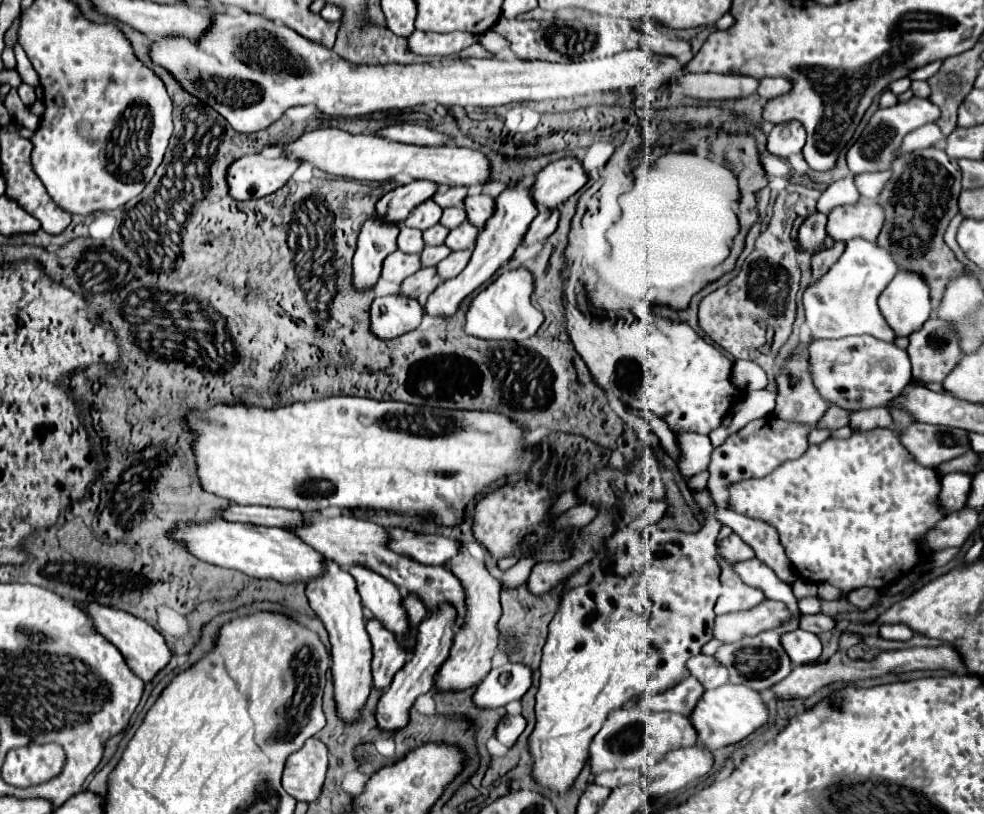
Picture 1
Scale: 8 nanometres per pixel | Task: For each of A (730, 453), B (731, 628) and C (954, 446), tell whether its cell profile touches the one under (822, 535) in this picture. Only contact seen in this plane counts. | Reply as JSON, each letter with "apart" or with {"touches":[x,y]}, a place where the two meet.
{"A":{"touches":[762,476]},"B":"apart","C":{"touches":[910,454]}}

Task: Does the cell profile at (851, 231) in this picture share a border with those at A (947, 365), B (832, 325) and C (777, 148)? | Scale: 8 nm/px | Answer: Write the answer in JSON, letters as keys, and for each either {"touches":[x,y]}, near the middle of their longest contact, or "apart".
{"A":"apart","B":{"touches":[861,238]},"C":"apart"}

